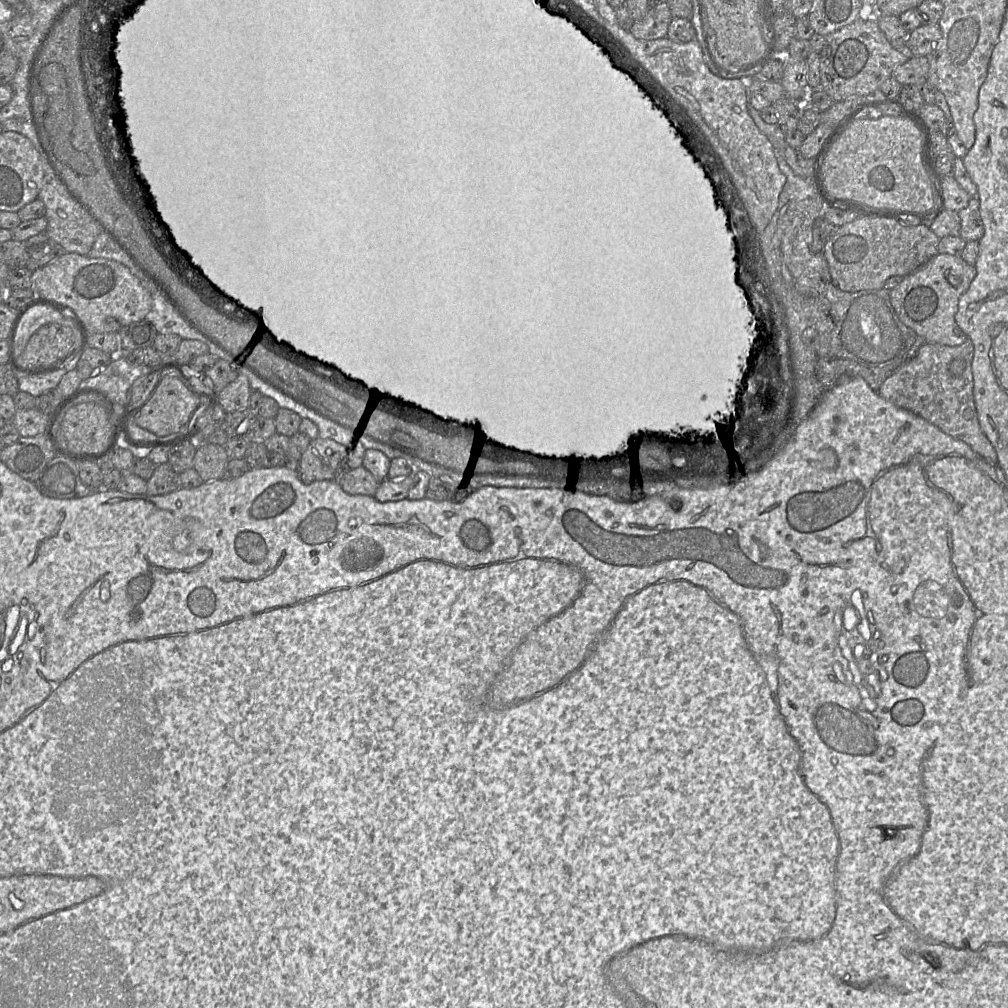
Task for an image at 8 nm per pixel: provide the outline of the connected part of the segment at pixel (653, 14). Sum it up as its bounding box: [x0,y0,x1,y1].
[630,4,672,40]

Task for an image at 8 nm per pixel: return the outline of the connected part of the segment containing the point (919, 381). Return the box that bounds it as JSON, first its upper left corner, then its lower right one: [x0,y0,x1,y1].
[877,338,996,464]

